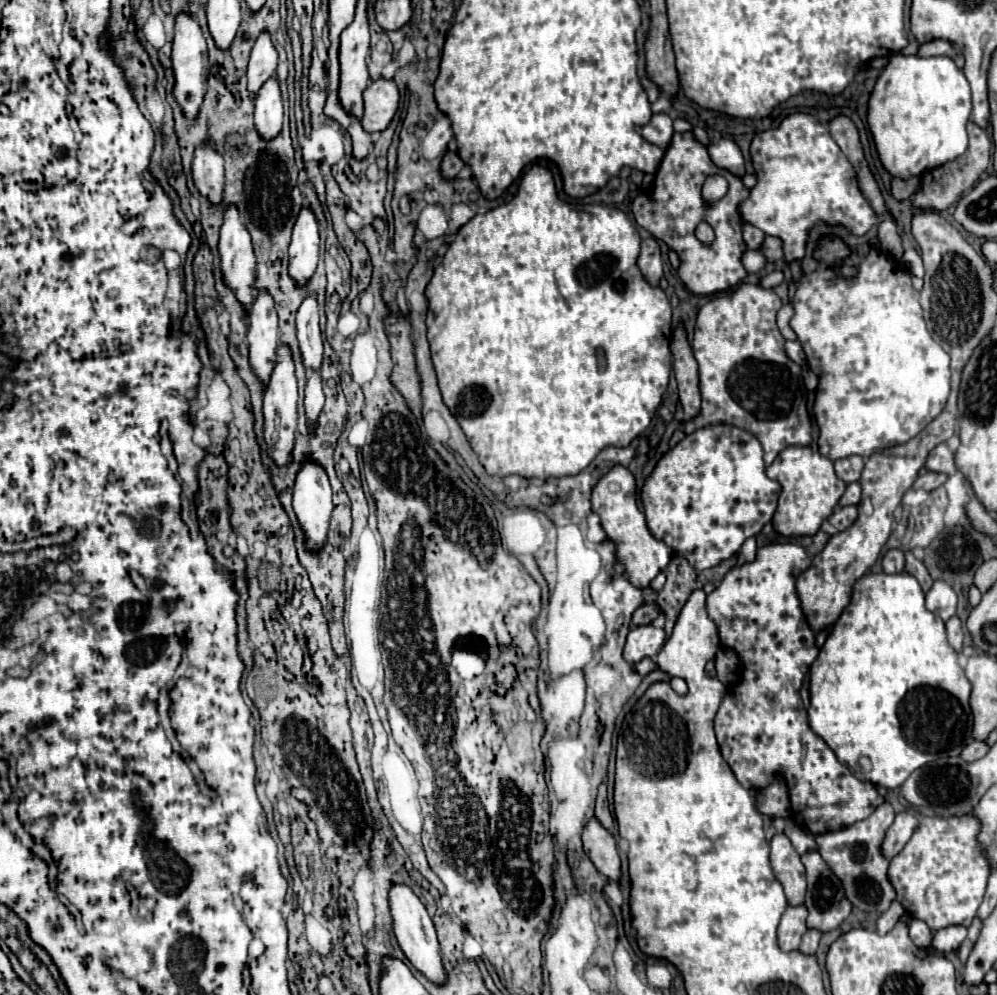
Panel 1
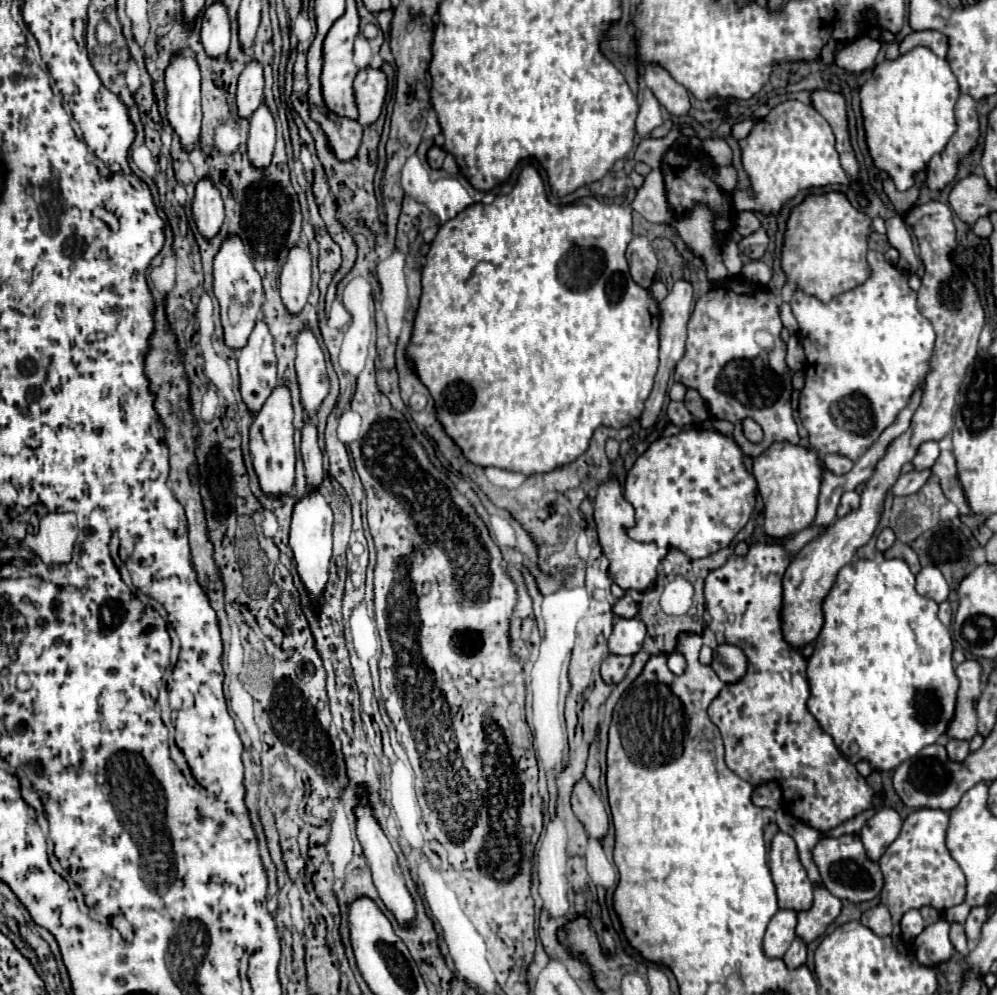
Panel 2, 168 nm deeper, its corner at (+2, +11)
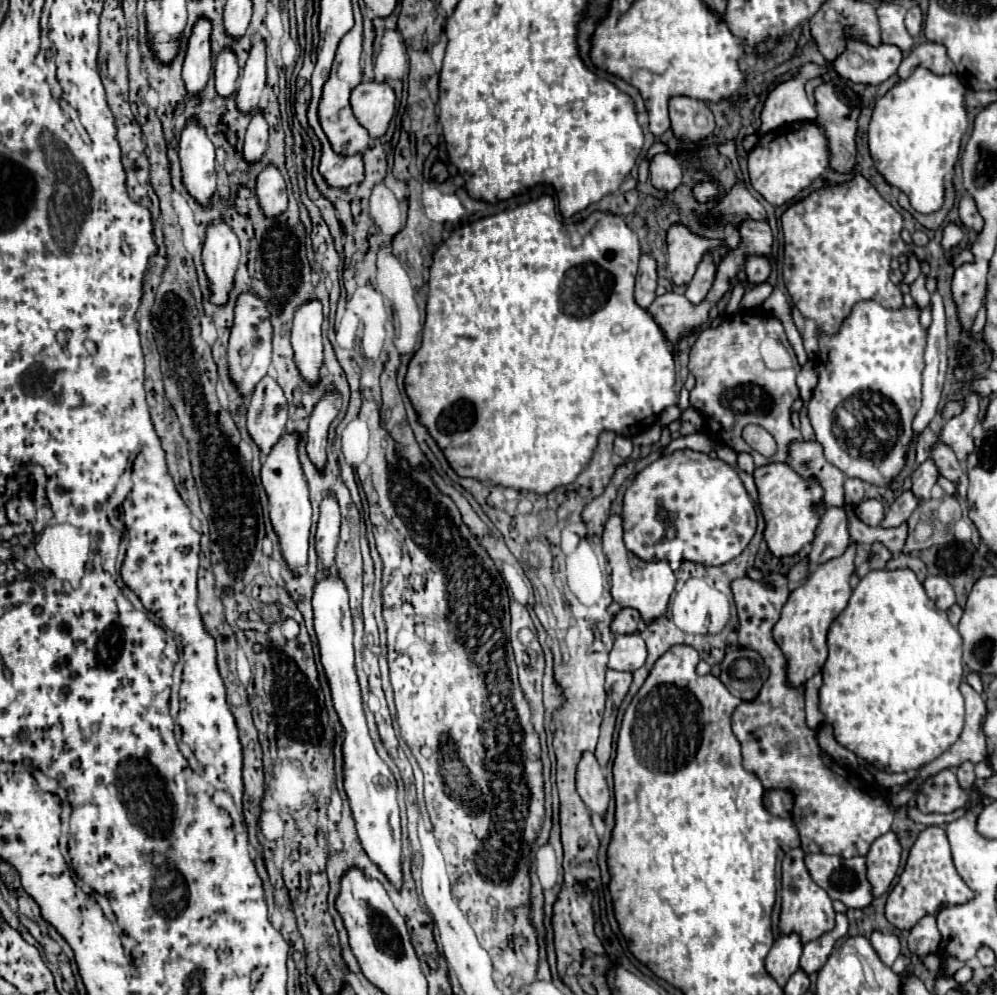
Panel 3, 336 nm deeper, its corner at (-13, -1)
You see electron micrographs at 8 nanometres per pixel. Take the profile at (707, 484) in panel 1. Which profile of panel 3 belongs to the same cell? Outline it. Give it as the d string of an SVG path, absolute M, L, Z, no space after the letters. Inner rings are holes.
M675 451L661 455L655 463L647 465L623 495L623 541L629 553L641 561L667 561L673 567L681 559L695 561L701 565L723 565L747 547L757 529L757 515L751 497L741 485L735 469L721 459L711 459L697 451Z

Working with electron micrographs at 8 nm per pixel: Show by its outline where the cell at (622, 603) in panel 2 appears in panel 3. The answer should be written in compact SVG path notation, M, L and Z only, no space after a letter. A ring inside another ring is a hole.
M621 609L613 621L611 621L611 631L621 635L621 633L635 633L637 623L639 623L639 613L635 609Z

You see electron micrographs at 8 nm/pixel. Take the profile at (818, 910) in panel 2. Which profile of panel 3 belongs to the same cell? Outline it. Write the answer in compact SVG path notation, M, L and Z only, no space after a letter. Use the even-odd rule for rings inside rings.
M837 913L837 925L833 931L821 935L819 939L813 939L809 941L805 947L803 947L803 955L801 955L801 963L799 963L799 969L807 975L813 975L821 969L821 965L827 961L829 953L833 951L833 945L837 943L837 939L845 937L847 935L847 917L843 913Z

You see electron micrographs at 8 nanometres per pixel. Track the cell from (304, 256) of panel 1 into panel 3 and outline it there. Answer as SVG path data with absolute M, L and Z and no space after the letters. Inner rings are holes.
M309 301L301 305L293 319L291 347L295 353L295 365L307 385L317 385L323 369L323 345L321 345L321 303Z

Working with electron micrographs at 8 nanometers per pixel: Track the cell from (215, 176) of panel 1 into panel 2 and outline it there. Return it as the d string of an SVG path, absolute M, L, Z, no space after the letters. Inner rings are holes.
M202 177L196 183L192 213L194 213L194 221L198 225L198 231L206 239L214 237L218 233L218 229L224 221L224 205L222 205L220 191L216 189L216 185L212 183L210 177Z

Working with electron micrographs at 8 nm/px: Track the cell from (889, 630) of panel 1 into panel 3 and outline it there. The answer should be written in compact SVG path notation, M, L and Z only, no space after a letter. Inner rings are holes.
M881 569L881 571L869 571L855 591L851 593L849 605L841 611L841 615L833 621L829 635L827 635L827 647L829 657L823 665L823 685L819 689L819 709L825 715L825 721L833 725L835 739L849 751L853 751L859 759L871 763L873 767L887 771L887 773L901 773L901 771L913 771L923 767L925 763L941 757L957 739L963 729L963 695L959 693L959 685L963 679L963 661L961 661L961 635L959 631L949 623L947 613L937 609L937 605L927 597L923 585L917 581L915 573L911 569Z

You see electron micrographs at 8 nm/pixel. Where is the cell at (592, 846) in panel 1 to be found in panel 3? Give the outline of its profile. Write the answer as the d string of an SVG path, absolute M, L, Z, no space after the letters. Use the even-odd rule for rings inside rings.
M583 753L577 765L577 791L587 805L589 813L603 815L609 805L609 789L603 777L603 771L593 753Z

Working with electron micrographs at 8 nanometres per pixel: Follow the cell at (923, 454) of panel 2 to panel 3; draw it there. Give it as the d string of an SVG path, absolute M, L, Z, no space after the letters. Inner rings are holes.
M927 459L925 463L921 463L915 473L911 475L911 481L913 481L913 487L911 491L915 493L915 497L919 497L919 501L929 501L929 493L931 493L931 487L937 483L937 467L931 459Z

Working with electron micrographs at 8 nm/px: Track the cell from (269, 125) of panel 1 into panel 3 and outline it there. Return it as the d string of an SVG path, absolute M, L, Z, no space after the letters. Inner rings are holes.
M267 165L257 177L257 199L265 217L277 217L287 209L285 181L273 165Z

